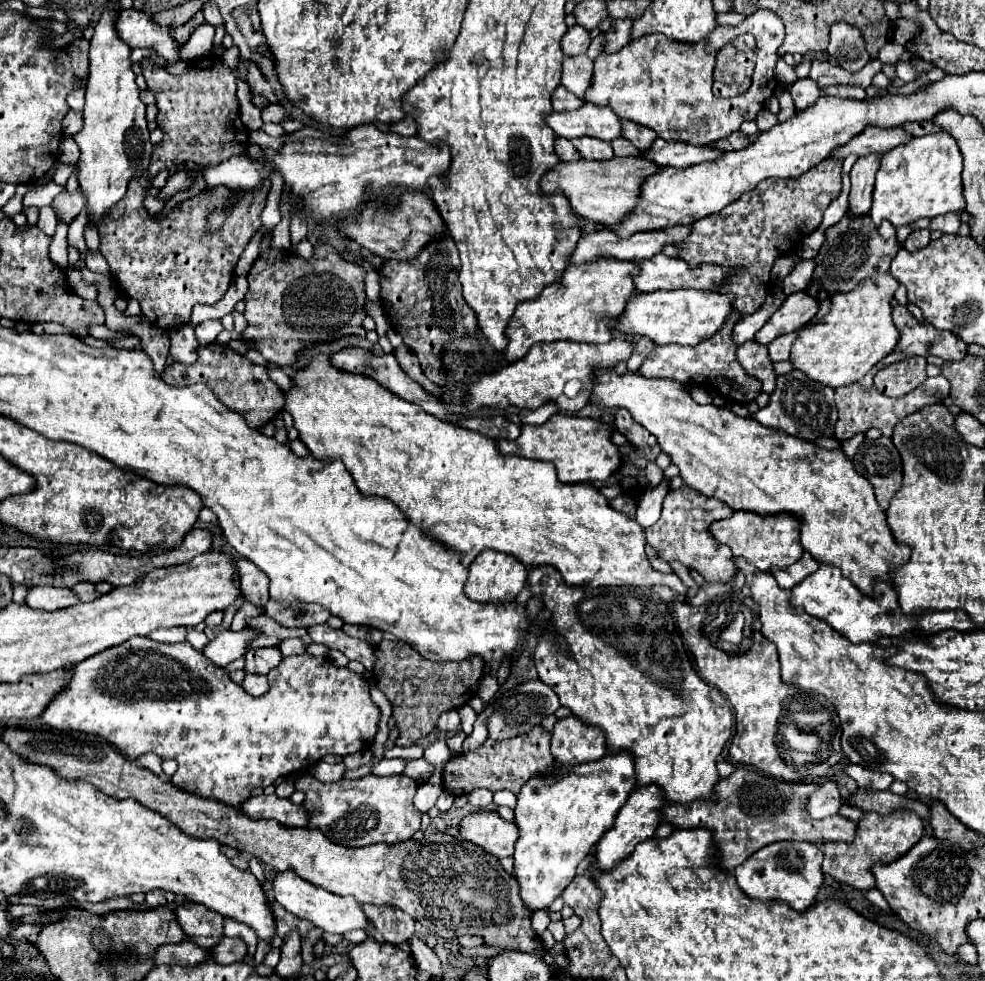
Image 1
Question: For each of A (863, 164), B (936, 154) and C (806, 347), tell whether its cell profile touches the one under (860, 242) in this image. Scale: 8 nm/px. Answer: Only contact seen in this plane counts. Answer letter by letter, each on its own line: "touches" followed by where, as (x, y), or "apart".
A: touches (856, 216)
B: touches (881, 222)
C: touches (857, 284)

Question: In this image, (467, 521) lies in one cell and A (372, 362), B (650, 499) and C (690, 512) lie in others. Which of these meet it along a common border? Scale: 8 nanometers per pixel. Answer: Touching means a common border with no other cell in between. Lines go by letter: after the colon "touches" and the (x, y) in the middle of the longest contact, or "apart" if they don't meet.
A: touches (390, 392)
B: touches (639, 523)
C: touches (644, 536)

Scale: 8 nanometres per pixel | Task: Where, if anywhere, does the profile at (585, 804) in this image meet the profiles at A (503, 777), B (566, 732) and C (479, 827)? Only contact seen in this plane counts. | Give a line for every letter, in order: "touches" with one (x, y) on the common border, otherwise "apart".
A: touches (536, 777)
B: touches (582, 763)
C: touches (517, 838)

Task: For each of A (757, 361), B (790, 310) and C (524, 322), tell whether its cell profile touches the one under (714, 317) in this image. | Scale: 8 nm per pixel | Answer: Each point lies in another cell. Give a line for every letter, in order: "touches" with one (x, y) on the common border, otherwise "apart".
A: apart
B: apart
C: touches (620, 313)

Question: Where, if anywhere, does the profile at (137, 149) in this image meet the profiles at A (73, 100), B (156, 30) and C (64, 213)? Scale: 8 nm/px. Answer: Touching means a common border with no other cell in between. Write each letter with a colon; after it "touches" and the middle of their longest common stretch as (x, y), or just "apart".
A: touches (84, 98)
B: touches (118, 34)
C: touches (84, 196)

